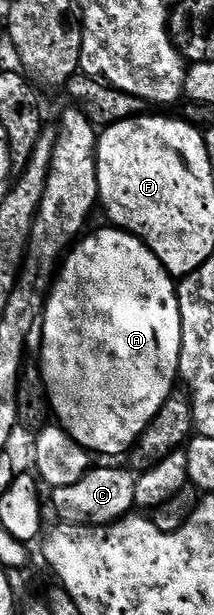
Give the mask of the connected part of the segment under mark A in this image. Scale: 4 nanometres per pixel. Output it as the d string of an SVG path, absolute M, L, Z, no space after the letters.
M112 225L106 226L106 228L106 231L97 231L94 235L86 234L64 256L63 262L60 264L59 274L52 291L49 292L49 299L45 303L45 313L39 324L39 339L41 335L39 366L41 376L45 378L47 399L51 404L51 411L56 422L69 432L69 436L80 447L93 453L98 451L101 455L121 455L125 450L126 454L136 444L141 434L147 429L149 422L156 417L161 406L167 401L167 397L172 395L175 390L175 384L179 379L177 370L179 369L179 353L181 352L181 318L179 317L179 301L177 300L177 283L173 276L165 272L164 265L158 261L151 248L142 239L136 239L127 231Z

